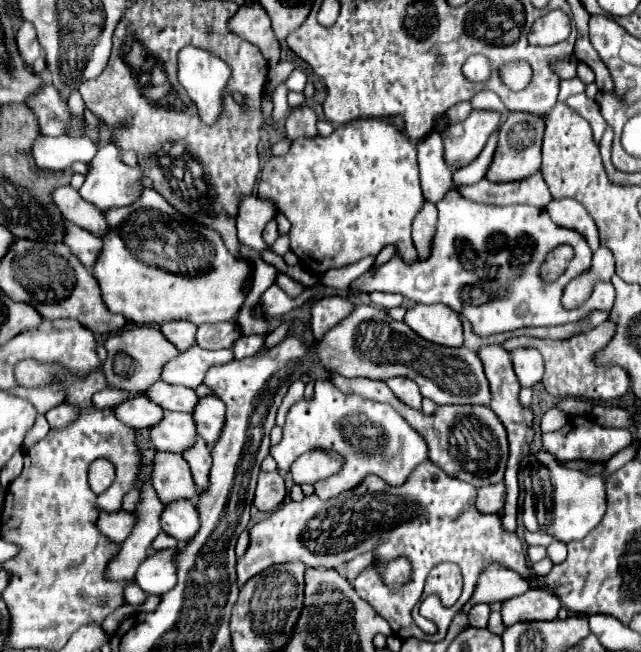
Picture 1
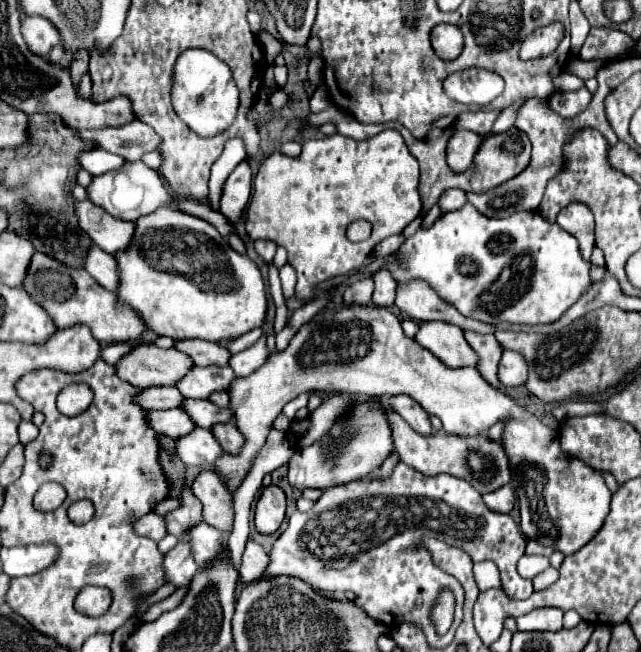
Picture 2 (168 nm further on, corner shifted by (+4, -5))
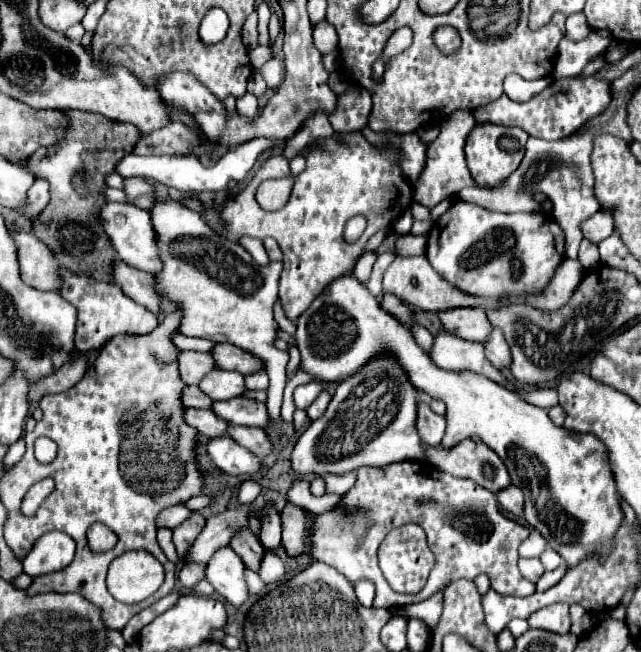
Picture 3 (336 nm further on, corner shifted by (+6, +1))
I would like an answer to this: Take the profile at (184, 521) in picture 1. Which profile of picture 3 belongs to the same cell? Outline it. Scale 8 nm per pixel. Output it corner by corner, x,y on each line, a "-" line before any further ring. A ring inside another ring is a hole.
222,548
210,558
206,578
234,608
240,608
246,602
248,584
244,578
244,562
232,548

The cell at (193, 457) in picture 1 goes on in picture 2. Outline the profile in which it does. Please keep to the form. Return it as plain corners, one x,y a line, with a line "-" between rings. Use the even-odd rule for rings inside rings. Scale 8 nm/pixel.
202,470
196,476
192,490
202,502
204,522
218,528
220,532
232,532
232,520
234,520
232,496
226,492
220,476
212,470

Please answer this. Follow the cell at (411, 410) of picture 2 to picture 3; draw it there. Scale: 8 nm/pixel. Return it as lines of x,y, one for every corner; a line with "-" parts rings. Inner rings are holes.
420,402
418,408
418,434
428,446
440,446
446,434
446,418
434,414
426,402

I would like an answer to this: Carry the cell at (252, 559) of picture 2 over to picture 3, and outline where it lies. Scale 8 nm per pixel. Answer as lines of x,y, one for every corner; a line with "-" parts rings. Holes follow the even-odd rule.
264,554
264,560
262,560
262,568
260,568
260,578
266,582
266,584
274,584
274,582
286,582
286,568
284,568
284,562
276,556
276,554

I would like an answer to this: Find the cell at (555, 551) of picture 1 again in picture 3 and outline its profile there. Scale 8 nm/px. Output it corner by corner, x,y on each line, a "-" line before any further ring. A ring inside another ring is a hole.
550,548
540,556
540,560
542,560
542,564
544,564
546,570
556,570
562,564
562,558
554,550
550,550

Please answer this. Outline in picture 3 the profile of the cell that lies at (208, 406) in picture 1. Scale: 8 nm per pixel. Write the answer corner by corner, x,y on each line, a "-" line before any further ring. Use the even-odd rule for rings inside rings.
230,426
228,428
228,436
234,438
240,446
248,448
250,452
258,454
258,458
266,458
268,454
272,454
274,444
268,438
268,434
260,428
246,428
246,426

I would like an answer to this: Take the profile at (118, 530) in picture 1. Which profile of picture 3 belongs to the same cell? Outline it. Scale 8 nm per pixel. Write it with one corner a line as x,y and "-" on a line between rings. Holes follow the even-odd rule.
170,506
166,510
162,510
158,514
158,526
166,526
166,528
176,528
180,522
184,522
186,518
190,518
194,510
186,508
186,506

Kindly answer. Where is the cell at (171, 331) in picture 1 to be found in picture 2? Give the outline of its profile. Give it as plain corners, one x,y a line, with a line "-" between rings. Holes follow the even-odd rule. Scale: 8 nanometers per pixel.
178,340
174,342
174,348
188,354
196,366
226,366
230,358
230,352
226,348
204,340

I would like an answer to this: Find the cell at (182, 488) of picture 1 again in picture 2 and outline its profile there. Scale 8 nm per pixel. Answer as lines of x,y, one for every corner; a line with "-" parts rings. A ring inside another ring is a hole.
188,484
182,486
180,496
178,496
180,506
176,510
172,510
170,514
166,514
168,520
168,534
174,534
176,538
184,540
186,530
198,522
202,522
202,504
200,500
194,496
192,488

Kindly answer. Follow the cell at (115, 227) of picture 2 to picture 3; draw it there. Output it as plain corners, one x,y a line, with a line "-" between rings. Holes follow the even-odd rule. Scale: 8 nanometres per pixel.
108,202
102,208
100,216
102,216
102,226
104,226
112,246
120,254
122,262
126,262
128,266
134,266
138,270
150,272
150,274
162,272
162,258
160,258
160,250
156,244
156,234
154,234
154,226
152,226
152,218
150,218
148,210
142,210
142,208
136,208
130,204

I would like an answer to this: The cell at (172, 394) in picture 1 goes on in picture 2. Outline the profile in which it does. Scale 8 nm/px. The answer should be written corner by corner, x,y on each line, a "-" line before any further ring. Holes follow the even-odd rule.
184,400
180,408
184,408
200,428
212,428
214,424
228,422
232,418
228,408
218,408
210,400

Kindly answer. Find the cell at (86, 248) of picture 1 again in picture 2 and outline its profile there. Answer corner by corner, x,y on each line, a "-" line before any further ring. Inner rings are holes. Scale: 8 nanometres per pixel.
98,246
88,250
88,256
84,256
84,270
104,288
110,292
116,290
118,286
118,276
116,276
116,260
108,254
102,252

